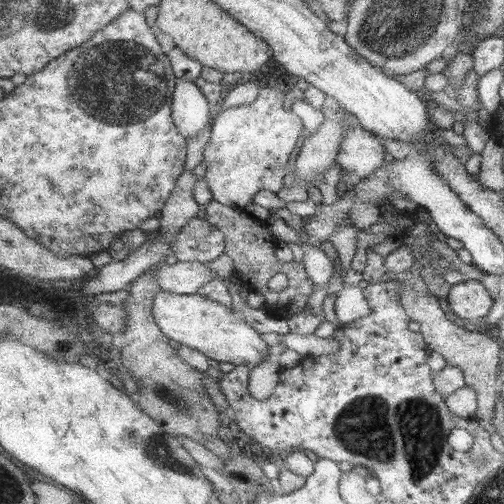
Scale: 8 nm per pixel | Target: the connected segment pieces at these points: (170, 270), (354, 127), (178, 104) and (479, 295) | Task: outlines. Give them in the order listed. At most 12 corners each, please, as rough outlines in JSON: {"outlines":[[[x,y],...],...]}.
{"outlines":[[[167,262],[163,291],[197,295],[217,274],[202,262]],[[347,114],[336,163],[363,180],[386,163],[379,138]],[[195,81],[176,85],[174,123],[187,142],[213,124]],[[480,281],[453,285],[447,301],[459,318],[485,318],[494,300]]]}

